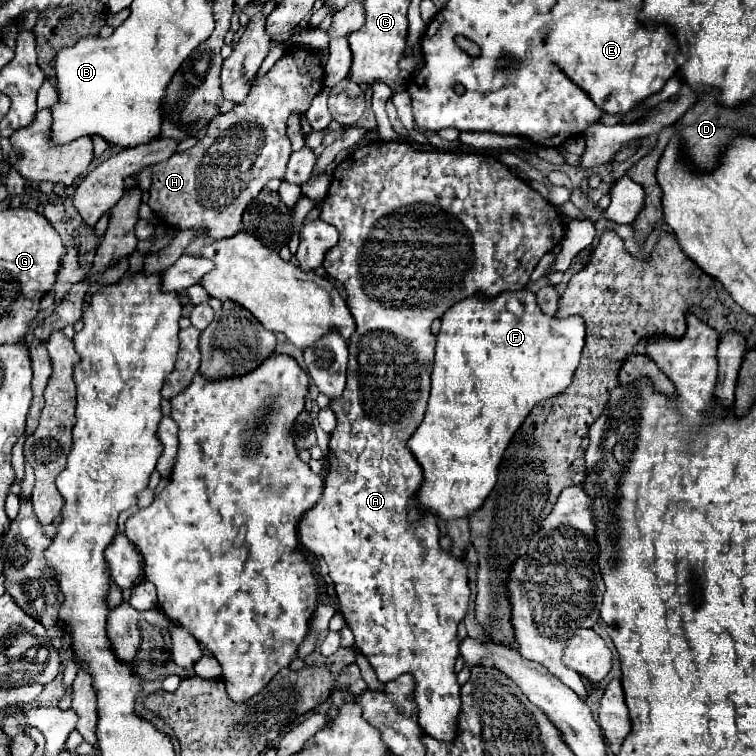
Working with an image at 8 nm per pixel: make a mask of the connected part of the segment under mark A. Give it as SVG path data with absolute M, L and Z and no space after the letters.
M373 142L363 148L357 148L351 152L333 172L331 188L321 202L321 218L329 224L333 224L339 230L339 242L325 254L323 266L329 276L343 282L347 290L347 304L355 318L357 330L349 338L349 370L347 370L347 386L341 394L341 398L331 400L331 410L337 416L337 428L331 434L329 442L329 474L325 478L325 490L319 498L319 502L301 518L299 522L299 540L303 546L307 546L313 554L319 554L325 558L329 566L329 576L335 582L341 614L345 622L351 626L355 634L355 646L365 654L369 664L373 666L379 682L391 682L401 674L411 674L415 678L415 702L419 708L419 726L425 734L437 738L437 740L453 740L455 736L455 724L459 716L459 684L455 678L455 660L459 656L459 638L457 638L457 624L465 618L467 606L469 606L469 572L465 566L465 560L455 558L451 552L443 550L439 546L439 526L437 518L429 512L423 512L419 520L409 520L409 504L417 496L417 490L423 484L423 468L415 460L413 452L407 448L409 436L415 432L415 428L421 424L427 398L429 398L429 376L433 366L433 350L435 340L429 340L429 328L435 318L443 316L449 306L453 306L457 300L463 300L467 296L473 296L477 292L485 292L487 296L497 296L499 292L507 290L523 290L525 284L531 278L531 272L535 270L537 262L543 258L543 254L551 252L561 240L565 226L561 222L561 214L555 206L549 202L543 204L543 212L537 210L537 202L545 202L545 198L533 190L525 180L515 176L505 164L499 160L493 160L493 156L479 156L479 154L467 154L467 152L443 152L443 150L431 150L421 152L409 142Z

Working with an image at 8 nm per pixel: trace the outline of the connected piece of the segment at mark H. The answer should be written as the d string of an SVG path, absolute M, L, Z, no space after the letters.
M291 48L289 52L285 52L281 60L275 62L275 66L265 76L255 78L251 84L253 86L247 100L235 106L231 112L215 116L215 120L211 120L211 124L207 126L207 134L203 140L199 140L191 150L177 152L169 160L153 166L153 184L149 188L151 210L161 220L165 220L167 226L175 230L191 230L205 226L203 236L195 236L187 246L185 254L189 256L199 256L199 252L207 248L207 244L213 244L215 240L235 236L241 228L245 208L265 188L267 180L271 178L283 180L287 160L293 152L289 138L285 134L287 118L291 112L299 112L303 116L311 106L313 96L323 88L323 68L319 64L319 54L315 50Z

